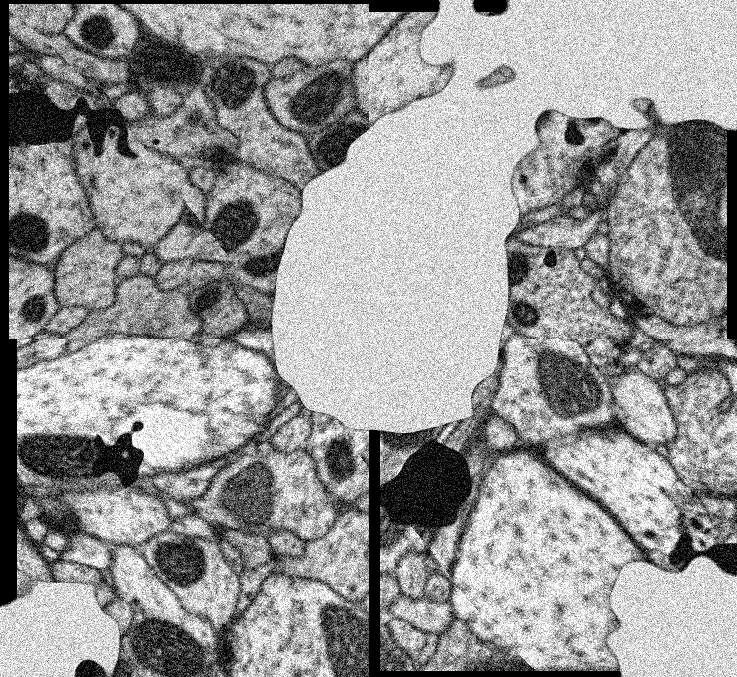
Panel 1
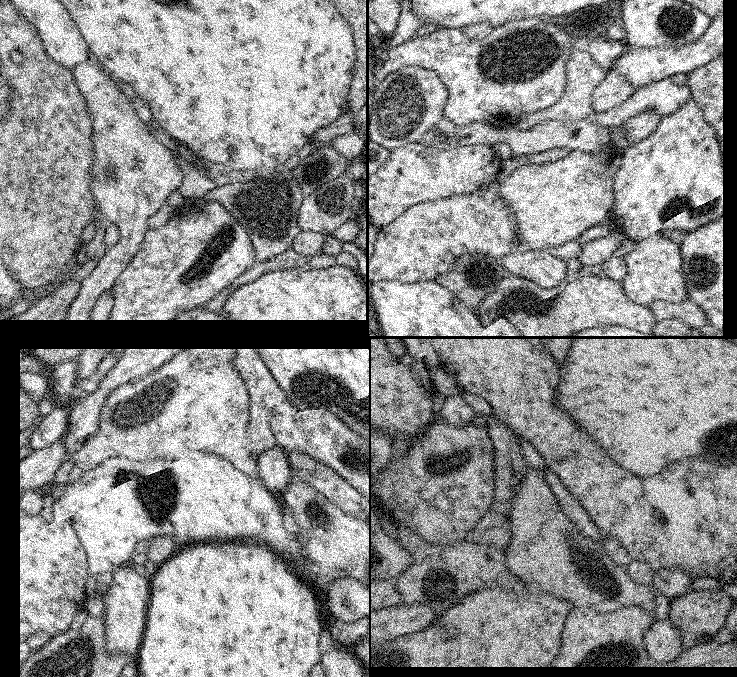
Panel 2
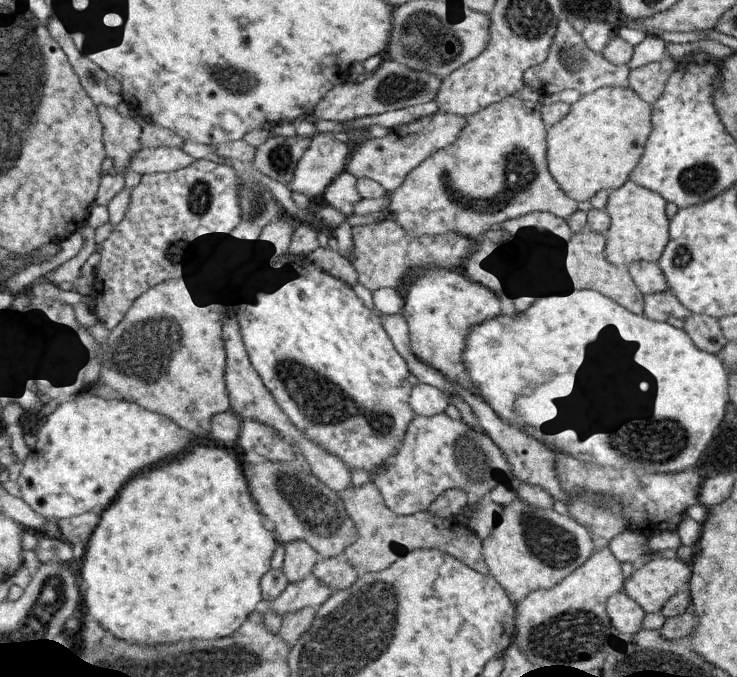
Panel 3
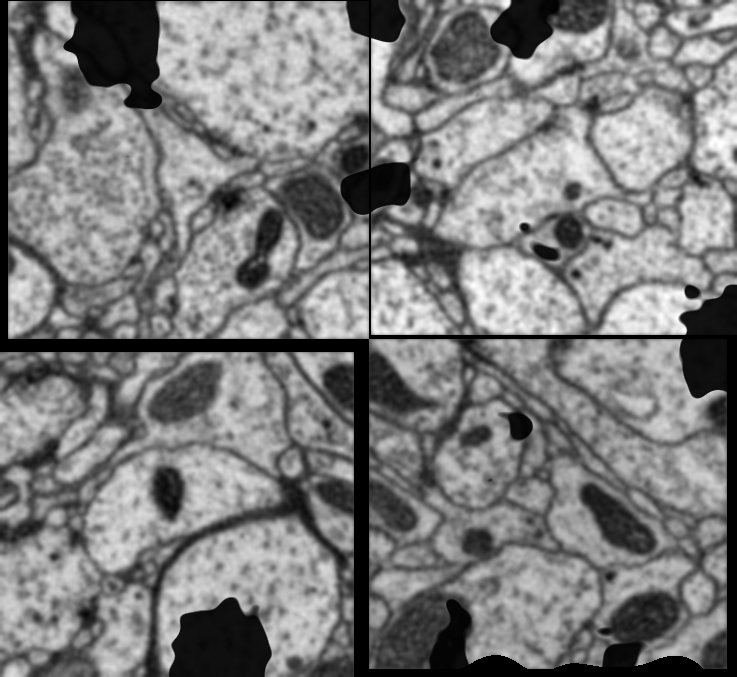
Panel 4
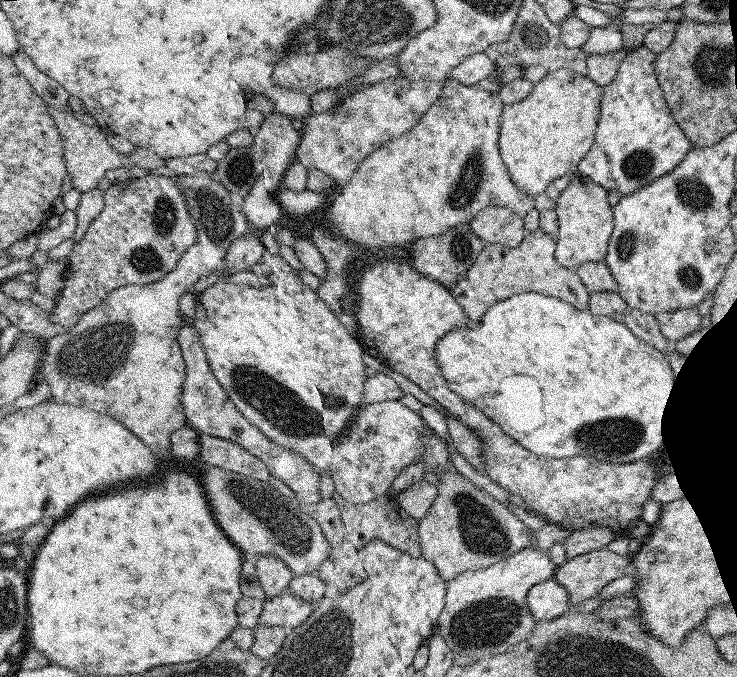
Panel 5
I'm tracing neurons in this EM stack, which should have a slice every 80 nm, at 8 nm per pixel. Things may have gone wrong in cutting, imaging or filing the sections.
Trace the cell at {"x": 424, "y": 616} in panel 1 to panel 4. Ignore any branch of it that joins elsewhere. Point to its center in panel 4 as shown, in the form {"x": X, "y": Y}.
{"x": 392, "y": 583}

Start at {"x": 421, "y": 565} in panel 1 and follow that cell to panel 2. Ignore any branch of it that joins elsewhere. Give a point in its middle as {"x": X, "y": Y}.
{"x": 349, "y": 601}

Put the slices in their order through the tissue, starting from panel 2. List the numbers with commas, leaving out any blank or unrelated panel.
2, 4, 5, 3, 1

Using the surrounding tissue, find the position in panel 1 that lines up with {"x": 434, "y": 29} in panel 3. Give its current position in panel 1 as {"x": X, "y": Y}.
{"x": 325, "y": 90}

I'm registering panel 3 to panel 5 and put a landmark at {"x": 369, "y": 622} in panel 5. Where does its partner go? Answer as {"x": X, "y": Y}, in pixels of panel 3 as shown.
{"x": 417, "y": 601}

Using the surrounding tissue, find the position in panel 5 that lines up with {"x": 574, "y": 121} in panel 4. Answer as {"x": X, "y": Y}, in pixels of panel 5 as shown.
{"x": 476, "y": 109}

